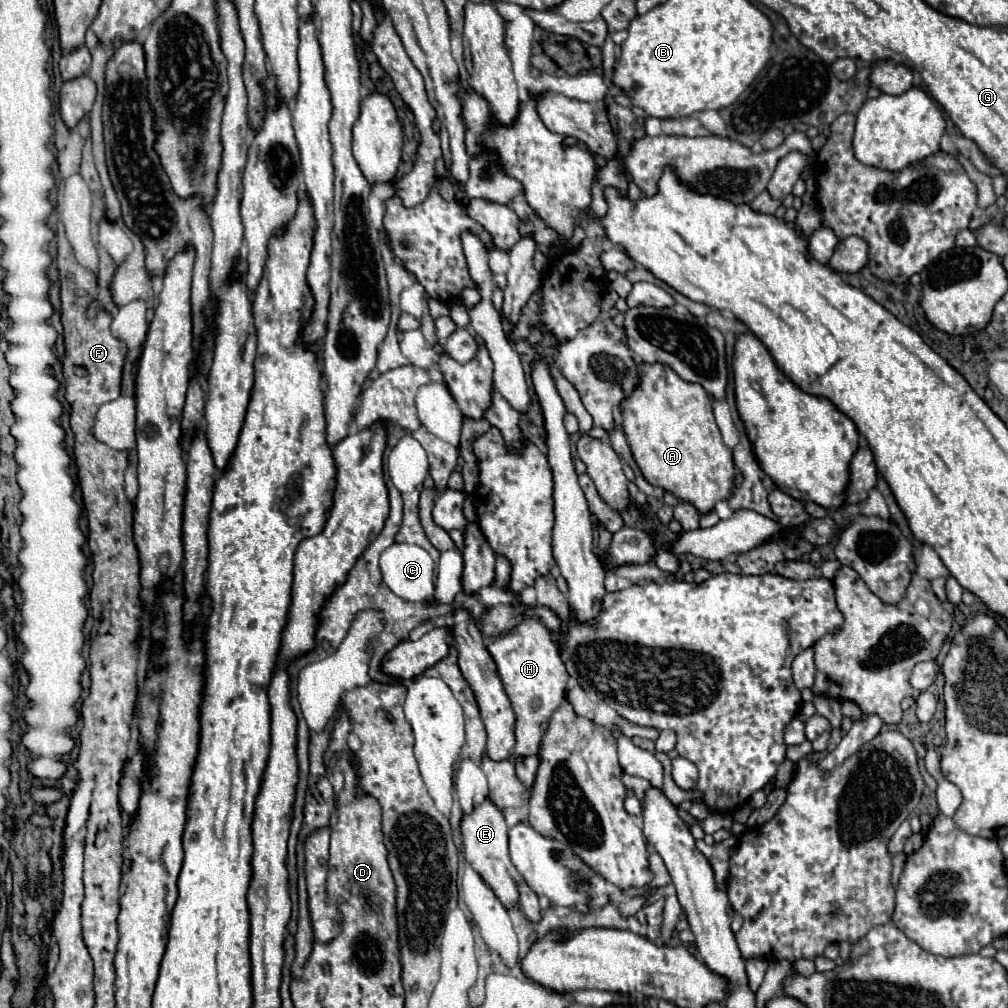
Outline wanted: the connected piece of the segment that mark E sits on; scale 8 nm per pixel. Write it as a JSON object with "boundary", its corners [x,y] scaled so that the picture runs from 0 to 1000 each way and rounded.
{"boundary":[[[481,793],[475,801],[471,801],[471,805],[467,809],[461,809],[457,814],[457,826],[459,826],[459,836],[461,836],[461,852],[463,856],[477,868],[477,872],[481,872],[481,876],[485,876],[485,880],[489,882],[489,886],[493,888],[493,892],[497,894],[497,898],[501,902],[509,902],[515,900],[515,884],[513,880],[517,878],[519,870],[515,868],[515,864],[509,860],[507,852],[505,852],[505,820],[501,816],[499,807],[485,795]]]}

